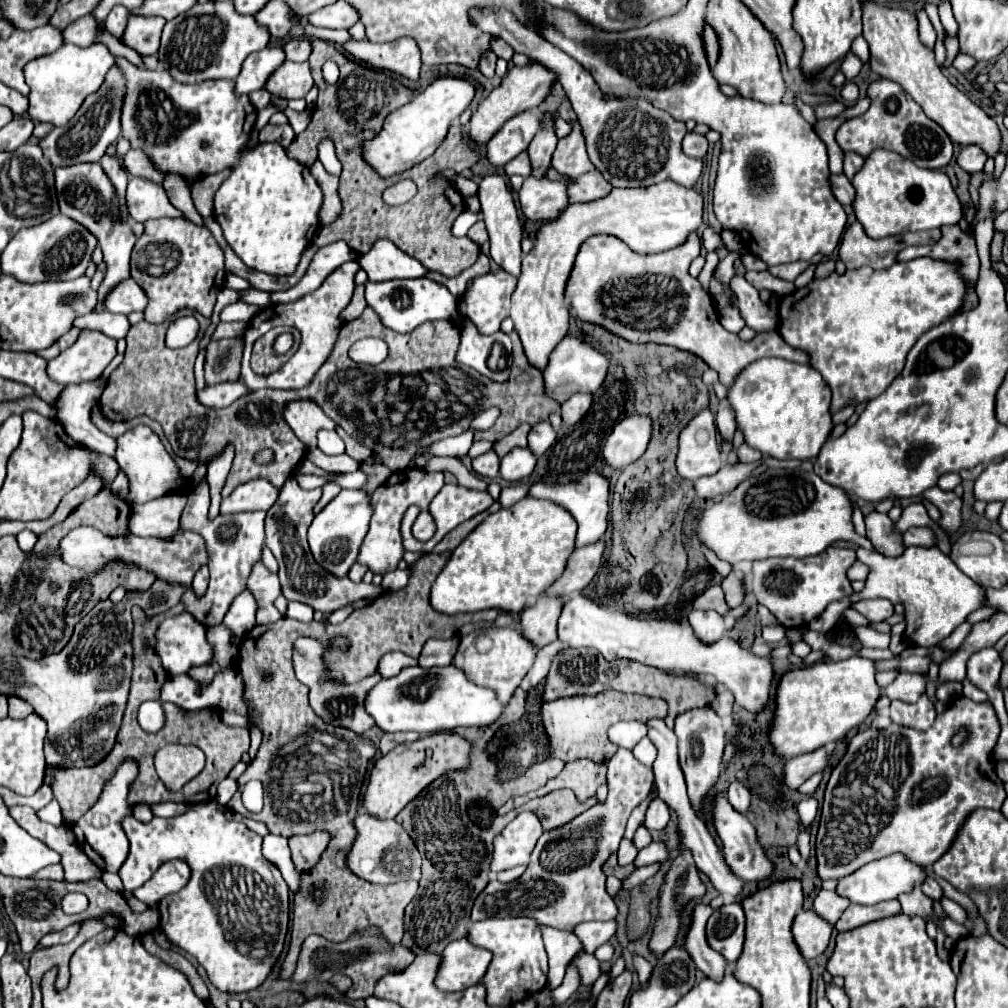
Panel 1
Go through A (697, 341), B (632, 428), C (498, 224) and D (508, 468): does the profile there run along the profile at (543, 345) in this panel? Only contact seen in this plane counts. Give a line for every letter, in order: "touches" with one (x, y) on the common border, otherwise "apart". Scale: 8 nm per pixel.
A: touches (621, 241)
B: apart
C: touches (520, 266)
D: apart

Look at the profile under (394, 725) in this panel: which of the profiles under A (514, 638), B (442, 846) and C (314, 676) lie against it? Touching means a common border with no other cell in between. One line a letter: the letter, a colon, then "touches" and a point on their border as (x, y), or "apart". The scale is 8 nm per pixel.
A: touches (479, 684)
B: touches (478, 725)
C: touches (364, 704)

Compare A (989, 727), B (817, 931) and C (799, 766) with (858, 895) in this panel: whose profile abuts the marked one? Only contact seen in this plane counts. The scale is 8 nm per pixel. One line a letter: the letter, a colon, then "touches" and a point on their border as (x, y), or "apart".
A: touches (883, 857)
B: apart
C: apart

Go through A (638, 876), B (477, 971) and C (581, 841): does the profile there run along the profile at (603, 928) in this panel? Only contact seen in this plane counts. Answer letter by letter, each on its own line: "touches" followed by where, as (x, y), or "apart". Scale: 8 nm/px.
A: apart
B: apart
C: touches (591, 920)

